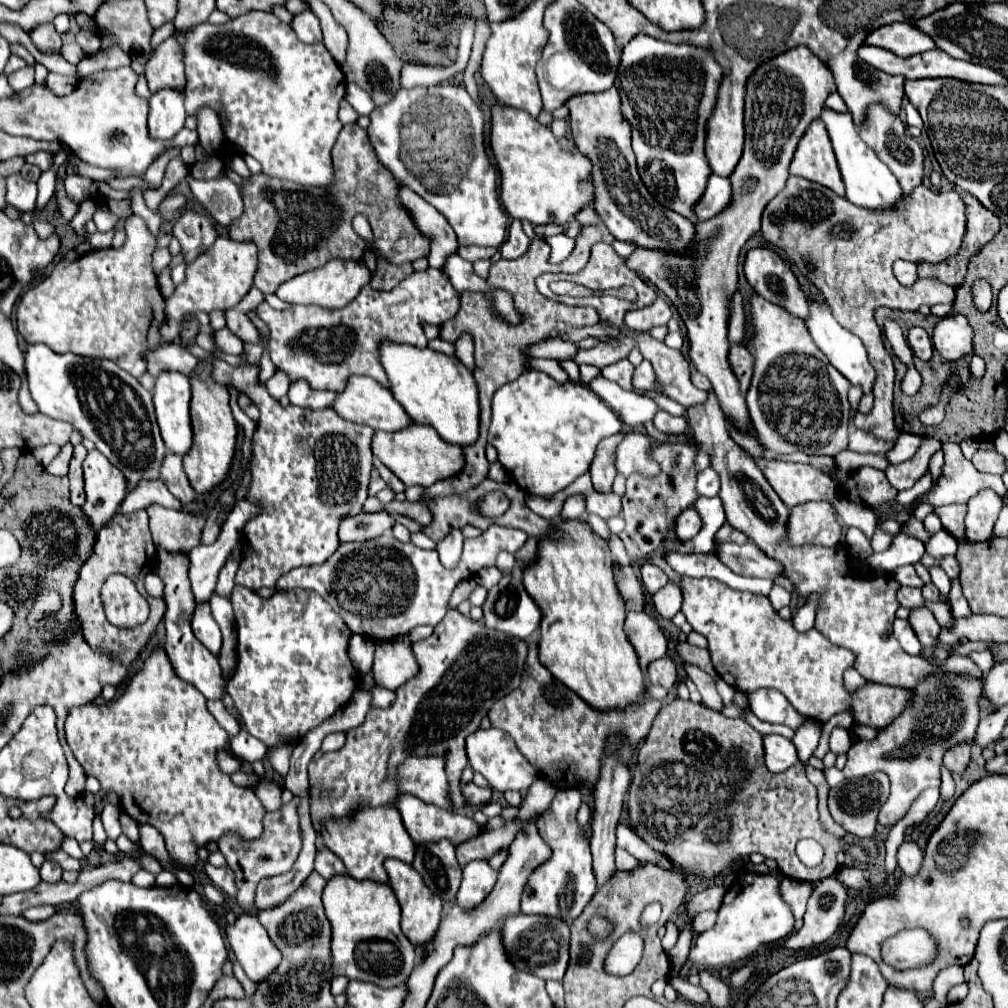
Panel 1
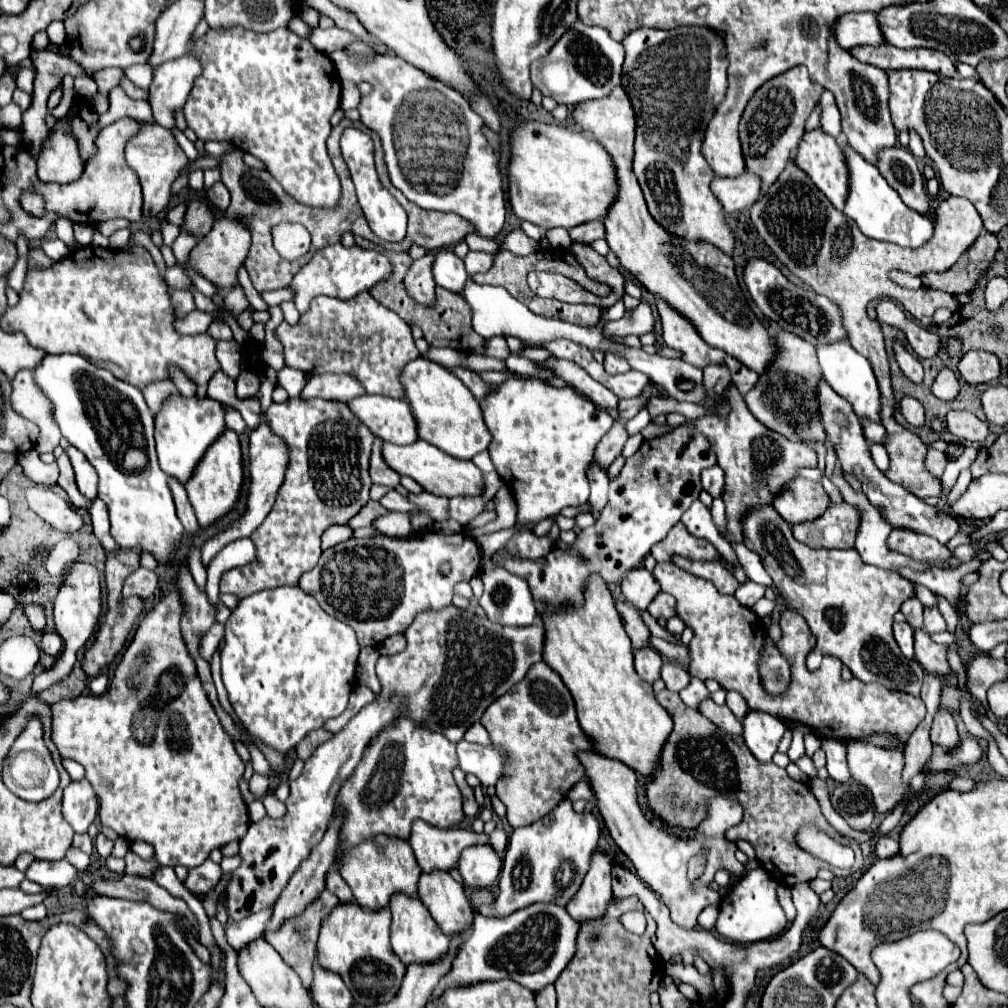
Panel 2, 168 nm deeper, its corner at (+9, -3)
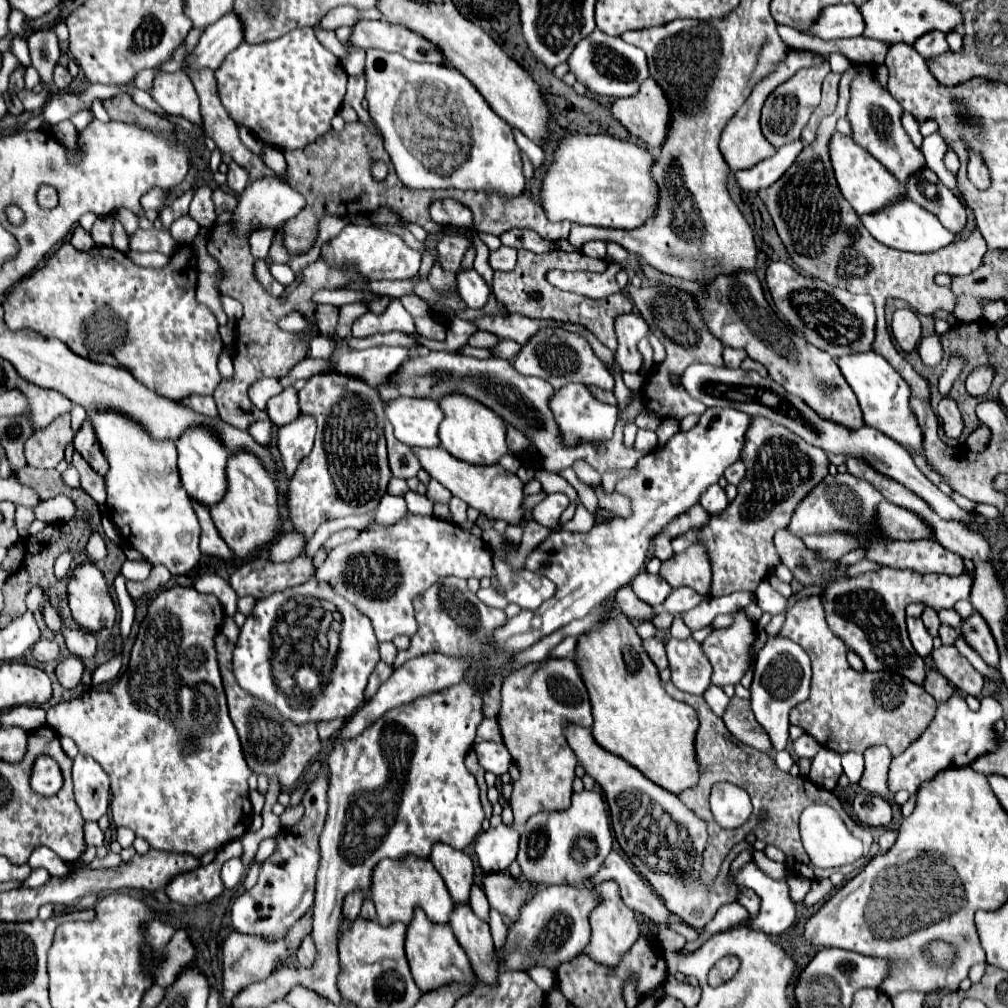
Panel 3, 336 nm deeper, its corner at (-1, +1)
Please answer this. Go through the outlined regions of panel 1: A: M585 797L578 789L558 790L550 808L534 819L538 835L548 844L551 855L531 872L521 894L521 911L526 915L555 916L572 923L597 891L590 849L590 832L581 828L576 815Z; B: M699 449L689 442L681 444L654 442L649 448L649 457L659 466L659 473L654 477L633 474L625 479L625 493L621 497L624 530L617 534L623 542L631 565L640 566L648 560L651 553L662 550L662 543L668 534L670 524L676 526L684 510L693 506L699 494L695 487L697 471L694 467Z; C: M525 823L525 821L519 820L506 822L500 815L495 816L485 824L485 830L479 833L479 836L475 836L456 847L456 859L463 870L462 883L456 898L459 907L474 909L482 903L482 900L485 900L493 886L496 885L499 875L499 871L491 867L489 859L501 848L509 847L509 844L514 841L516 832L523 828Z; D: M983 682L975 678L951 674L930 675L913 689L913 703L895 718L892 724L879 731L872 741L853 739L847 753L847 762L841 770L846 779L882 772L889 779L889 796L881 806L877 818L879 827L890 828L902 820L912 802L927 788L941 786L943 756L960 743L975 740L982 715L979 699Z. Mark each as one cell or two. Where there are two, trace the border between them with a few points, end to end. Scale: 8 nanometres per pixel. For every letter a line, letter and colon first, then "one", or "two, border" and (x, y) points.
A: one
B: one
C: two, border (488, 859), (472, 859), (461, 867)
D: one

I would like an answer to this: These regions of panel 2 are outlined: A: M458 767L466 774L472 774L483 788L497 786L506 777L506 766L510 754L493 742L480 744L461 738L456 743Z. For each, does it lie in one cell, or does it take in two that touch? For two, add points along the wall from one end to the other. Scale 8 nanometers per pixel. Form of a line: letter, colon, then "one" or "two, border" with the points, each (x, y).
A: one

